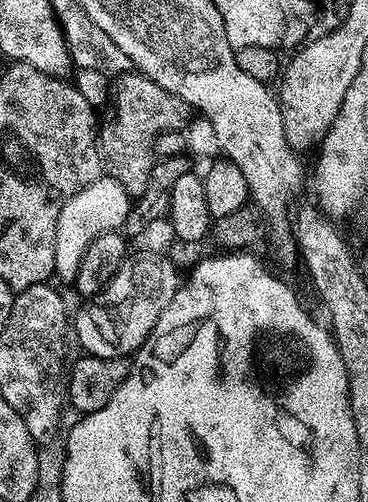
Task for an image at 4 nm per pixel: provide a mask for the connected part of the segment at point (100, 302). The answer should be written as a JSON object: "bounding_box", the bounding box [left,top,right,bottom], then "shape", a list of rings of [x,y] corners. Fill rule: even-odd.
{"bounding_box":[72,251,179,359],"shape":[[[149,251],[132,255],[120,260],[119,269],[114,270],[109,282],[96,295],[82,302],[85,304],[78,309],[77,320],[72,320],[72,330],[77,330],[80,350],[84,354],[108,359],[132,356],[145,344],[155,329],[155,321],[159,321],[163,309],[167,309],[171,297],[175,297],[179,283],[169,272],[173,267],[171,260]]]}

